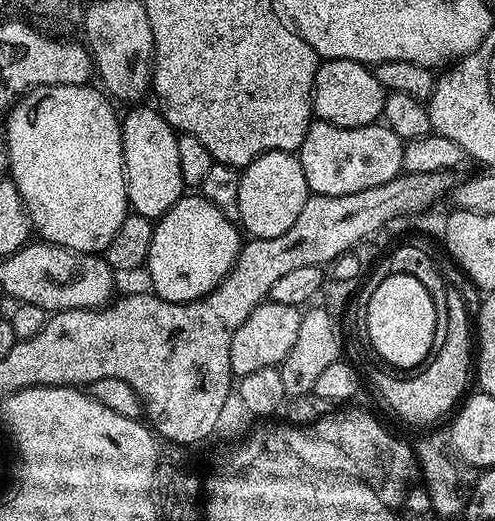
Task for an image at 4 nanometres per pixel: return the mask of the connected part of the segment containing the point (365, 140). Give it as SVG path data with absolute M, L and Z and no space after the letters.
M315 119L308 134L304 134L304 142L298 147L296 155L300 166L304 166L304 178L313 195L343 196L360 194L360 190L372 190L374 186L384 186L384 182L392 182L403 175L403 143L382 122L345 128Z

